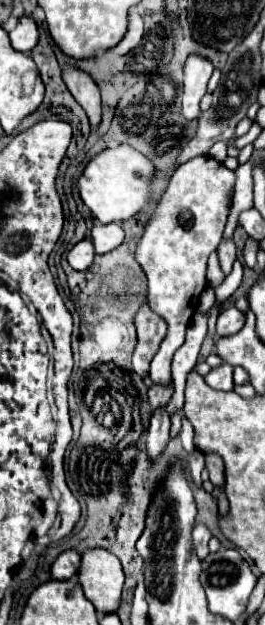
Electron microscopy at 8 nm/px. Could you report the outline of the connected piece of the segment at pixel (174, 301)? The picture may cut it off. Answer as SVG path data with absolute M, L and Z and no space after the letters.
M200 155L179 166L167 193L153 211L137 247L137 261L147 273L149 307L165 319L167 335L151 361L149 375L155 383L171 381L171 357L185 341L185 329L197 309L201 291L207 287L207 257L221 243L229 213L229 197L235 189L235 171L210 156Z

